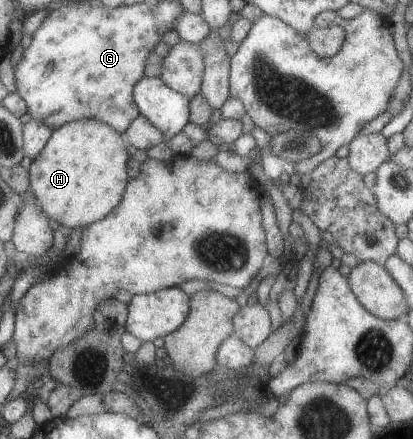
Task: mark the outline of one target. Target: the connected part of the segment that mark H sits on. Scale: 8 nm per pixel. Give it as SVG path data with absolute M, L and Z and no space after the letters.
M94 119L73 120L53 131L50 140L28 169L31 192L49 219L71 231L101 221L120 204L129 183L127 171L130 159L129 149L122 137L112 127Z

